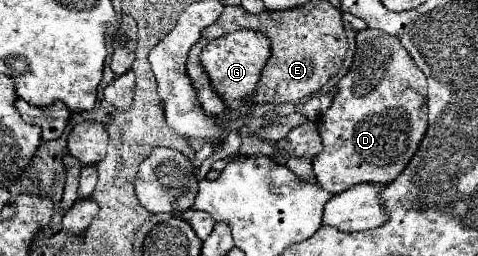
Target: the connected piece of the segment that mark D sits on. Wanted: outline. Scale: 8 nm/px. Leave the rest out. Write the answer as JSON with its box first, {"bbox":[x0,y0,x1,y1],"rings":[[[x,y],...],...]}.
{"bbox":[313,30,427,194],"rings":[[[371,30],[357,34],[357,50],[351,70],[341,78],[339,92],[331,108],[317,120],[319,134],[323,138],[323,152],[313,160],[313,172],[323,190],[339,194],[353,184],[393,182],[405,168],[405,164],[417,152],[427,130],[427,80],[415,66],[409,52],[401,42],[383,30]]]}

